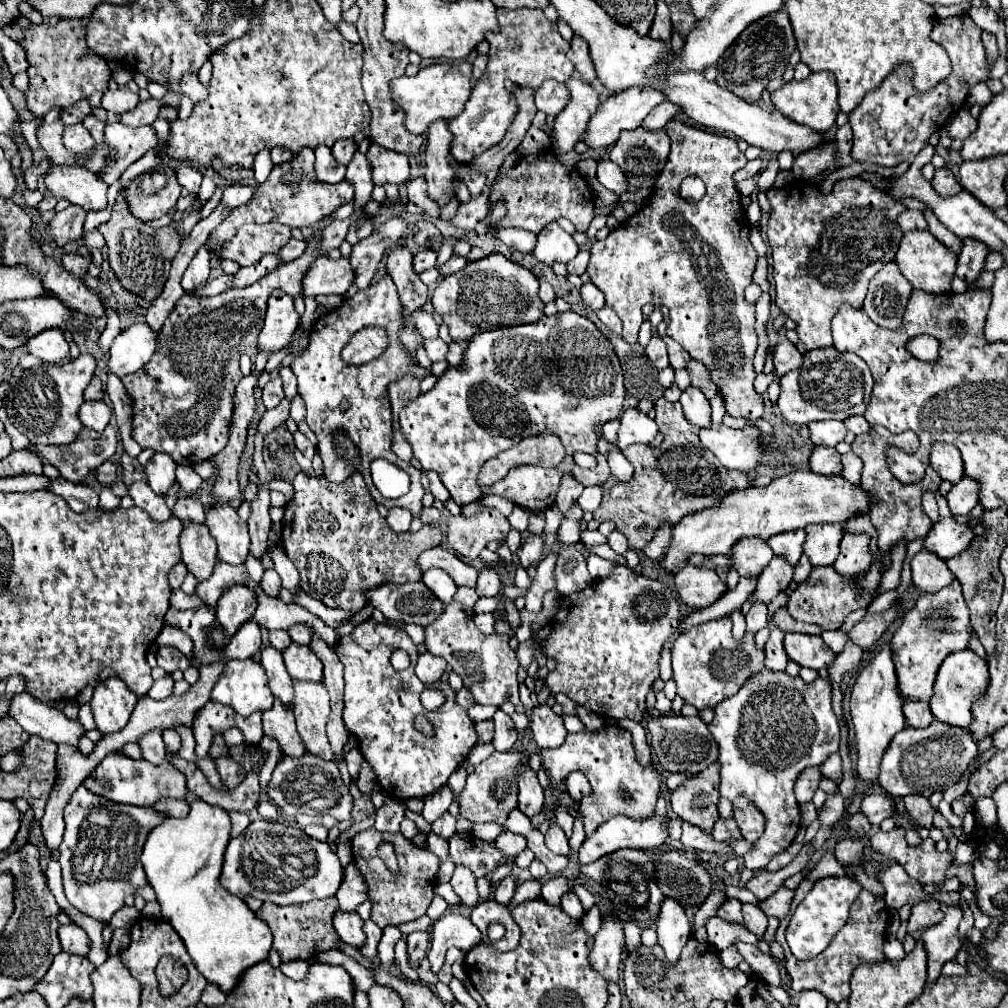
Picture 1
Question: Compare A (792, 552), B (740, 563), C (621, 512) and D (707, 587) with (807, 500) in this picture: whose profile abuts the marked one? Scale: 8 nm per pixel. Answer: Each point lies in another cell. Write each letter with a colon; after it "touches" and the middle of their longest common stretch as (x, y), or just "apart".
A: touches (785, 532)
B: touches (745, 537)
C: touches (713, 505)
D: touches (680, 566)

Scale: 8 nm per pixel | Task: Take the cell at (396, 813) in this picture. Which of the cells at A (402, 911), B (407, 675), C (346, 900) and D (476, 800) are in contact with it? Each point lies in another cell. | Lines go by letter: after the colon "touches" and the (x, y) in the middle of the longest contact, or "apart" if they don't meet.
A: touches (385, 832)
B: touches (396, 799)
C: apart
D: apart

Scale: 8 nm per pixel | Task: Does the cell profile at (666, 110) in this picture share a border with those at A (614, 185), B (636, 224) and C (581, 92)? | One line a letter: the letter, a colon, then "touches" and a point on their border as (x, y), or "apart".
A: apart
B: touches (670, 120)
C: apart

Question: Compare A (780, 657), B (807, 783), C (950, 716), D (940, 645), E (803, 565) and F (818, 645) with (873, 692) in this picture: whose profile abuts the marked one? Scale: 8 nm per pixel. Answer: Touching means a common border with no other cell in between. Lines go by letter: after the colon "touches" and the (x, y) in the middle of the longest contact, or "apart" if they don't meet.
A: apart
B: apart
C: apart
D: touches (896, 672)
E: apart
F: apart

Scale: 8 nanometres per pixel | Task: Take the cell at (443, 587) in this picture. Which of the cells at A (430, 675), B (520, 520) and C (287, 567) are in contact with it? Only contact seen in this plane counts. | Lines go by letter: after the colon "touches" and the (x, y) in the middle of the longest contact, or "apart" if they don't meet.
A: apart
B: apart
C: apart

